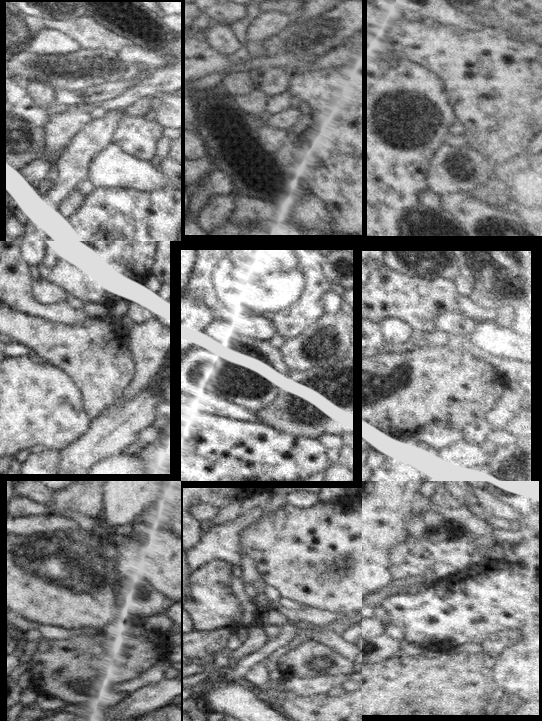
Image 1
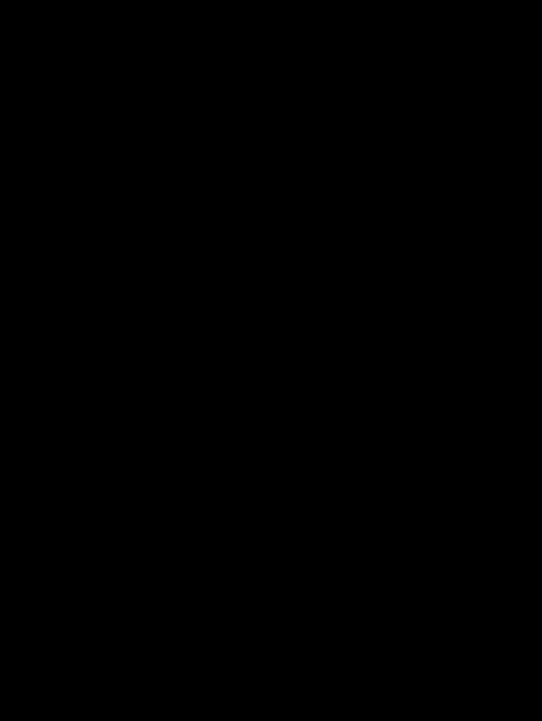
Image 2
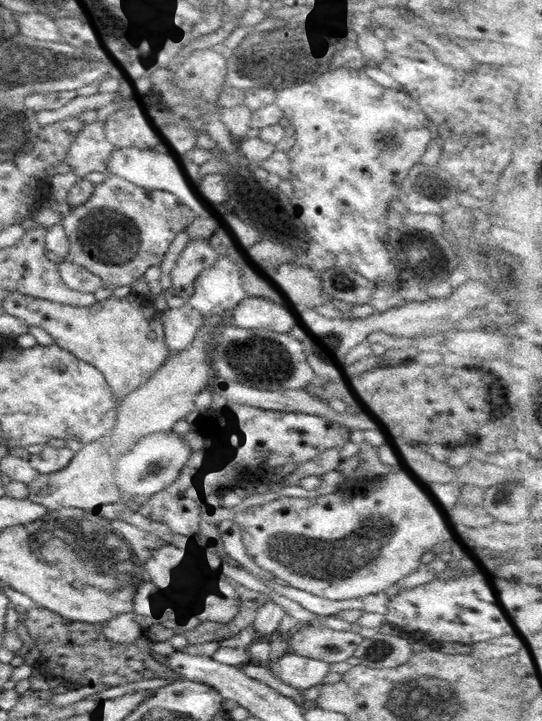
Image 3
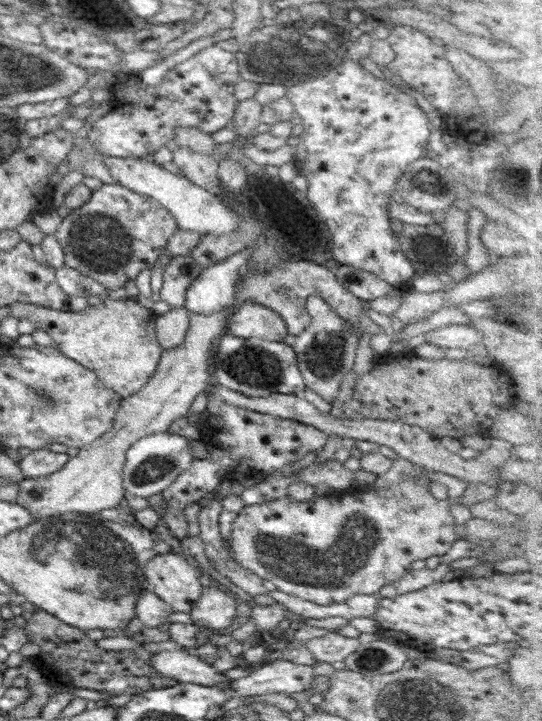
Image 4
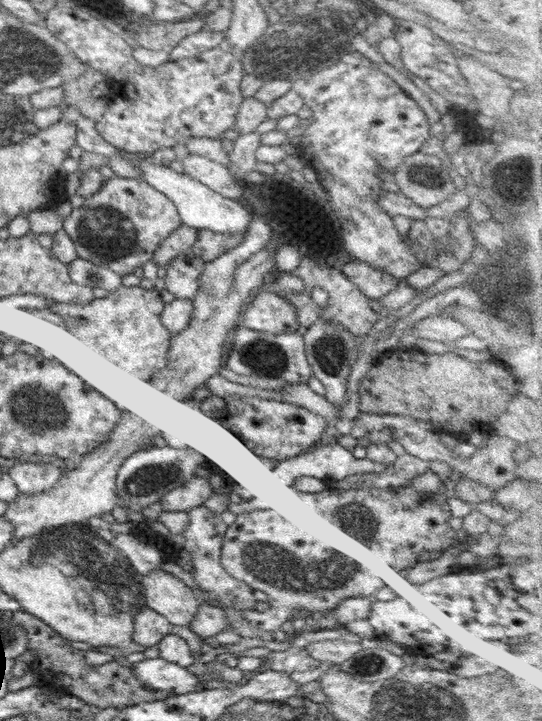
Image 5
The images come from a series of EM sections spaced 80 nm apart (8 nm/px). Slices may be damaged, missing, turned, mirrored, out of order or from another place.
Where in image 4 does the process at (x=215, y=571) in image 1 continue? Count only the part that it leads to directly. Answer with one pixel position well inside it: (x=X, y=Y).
(x=213, y=609)

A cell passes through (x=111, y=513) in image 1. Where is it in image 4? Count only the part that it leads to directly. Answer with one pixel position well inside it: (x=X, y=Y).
(x=151, y=464)

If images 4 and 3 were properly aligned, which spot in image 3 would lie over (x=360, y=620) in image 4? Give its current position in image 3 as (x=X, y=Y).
(x=367, y=615)

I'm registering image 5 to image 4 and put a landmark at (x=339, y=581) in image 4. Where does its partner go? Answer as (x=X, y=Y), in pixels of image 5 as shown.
(x=336, y=587)

